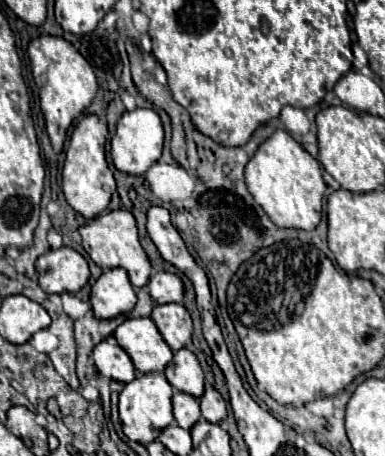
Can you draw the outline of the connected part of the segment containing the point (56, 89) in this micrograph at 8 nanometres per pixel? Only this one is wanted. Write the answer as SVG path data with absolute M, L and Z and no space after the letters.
M42 35L42 37L34 39L28 47L28 55L30 55L34 83L40 89L40 109L44 113L46 133L52 141L54 151L60 153L70 125L96 97L96 91L98 91L96 75L94 75L92 67L88 65L88 61L62 37Z

